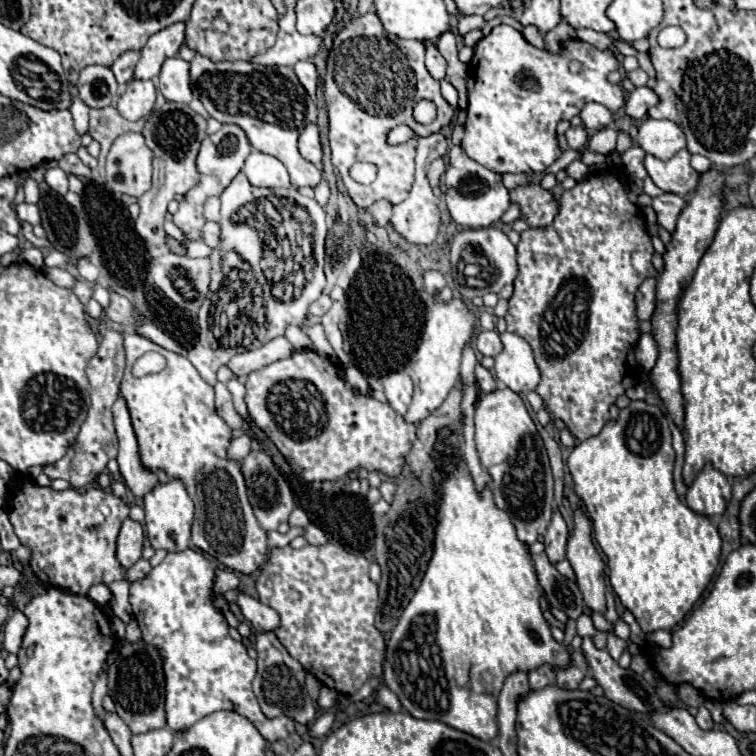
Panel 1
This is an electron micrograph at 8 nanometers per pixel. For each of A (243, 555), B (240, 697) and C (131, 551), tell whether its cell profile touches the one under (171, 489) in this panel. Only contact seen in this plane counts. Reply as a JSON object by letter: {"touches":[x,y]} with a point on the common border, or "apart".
{"A":{"touches":[193,504]},"B":{"touches":[178,551]},"C":{"touches":[144,532]}}

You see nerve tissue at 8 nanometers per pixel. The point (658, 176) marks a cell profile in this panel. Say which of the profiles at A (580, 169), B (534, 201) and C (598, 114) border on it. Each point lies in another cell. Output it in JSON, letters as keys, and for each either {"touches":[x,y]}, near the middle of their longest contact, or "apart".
{"A":"apart","B":"apart","C":"apart"}

